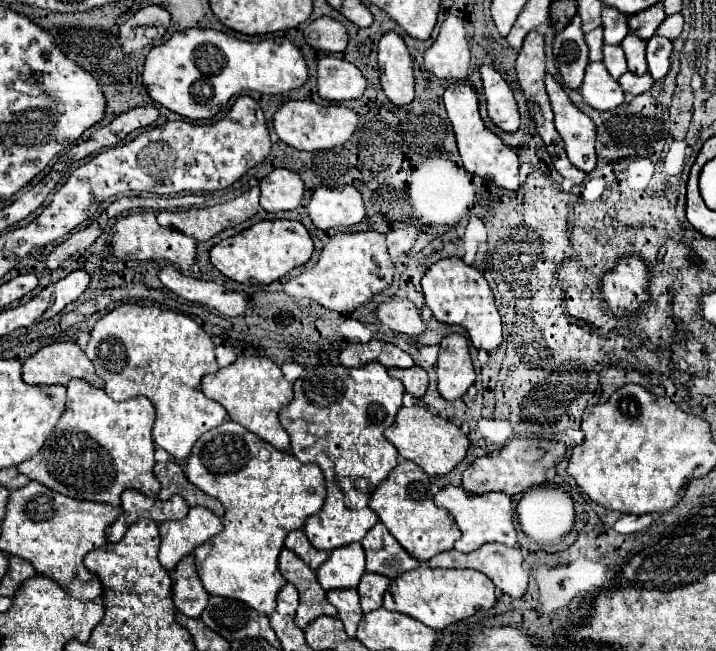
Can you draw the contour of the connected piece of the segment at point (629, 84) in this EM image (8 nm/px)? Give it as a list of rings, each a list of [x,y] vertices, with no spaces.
[[[625,72],[621,78],[619,78],[619,84],[625,92],[625,102],[631,102],[635,96],[647,92],[651,86],[653,86],[653,78],[651,74],[643,74],[643,76],[635,76],[631,72]]]

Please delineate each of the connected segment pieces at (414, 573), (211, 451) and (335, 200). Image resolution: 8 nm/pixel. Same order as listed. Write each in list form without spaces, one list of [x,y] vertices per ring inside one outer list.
[[[429,566],[403,572],[391,582],[383,598],[385,610],[407,614],[433,630],[445,630],[447,626],[473,616],[477,610],[493,608],[495,602],[495,586],[485,574],[477,570],[443,570]]]
[[[227,420],[221,426],[209,430],[205,436],[201,436],[195,442],[185,474],[191,484],[201,488],[209,496],[215,496],[225,506],[225,516],[223,516],[225,530],[213,536],[211,540],[207,540],[205,544],[201,544],[193,552],[197,562],[197,572],[205,590],[211,596],[241,600],[261,614],[267,616],[273,614],[273,610],[277,608],[277,590],[281,590],[281,586],[287,584],[287,580],[281,576],[277,568],[277,558],[279,552],[283,550],[285,538],[289,532],[303,528],[305,520],[323,508],[327,488],[321,468],[317,464],[299,462],[291,452],[275,450],[269,442],[253,436],[241,424]]]
[[[327,186],[317,188],[309,200],[307,210],[309,218],[319,230],[351,226],[365,218],[363,198],[353,186],[343,186],[341,190]]]

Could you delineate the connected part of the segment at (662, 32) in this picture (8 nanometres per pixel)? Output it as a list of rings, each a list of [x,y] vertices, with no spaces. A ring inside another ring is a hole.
[[[677,12],[677,14],[671,14],[665,18],[665,22],[661,22],[661,26],[657,28],[657,36],[665,36],[669,40],[675,40],[683,30],[683,16]]]

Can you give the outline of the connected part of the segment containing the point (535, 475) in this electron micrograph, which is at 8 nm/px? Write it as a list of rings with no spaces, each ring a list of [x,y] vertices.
[[[515,438],[507,446],[503,446],[495,456],[477,458],[463,472],[463,488],[471,494],[485,494],[485,492],[505,492],[507,496],[523,494],[527,488],[541,486],[545,482],[547,470],[557,466],[563,458],[565,458],[563,442]]]

